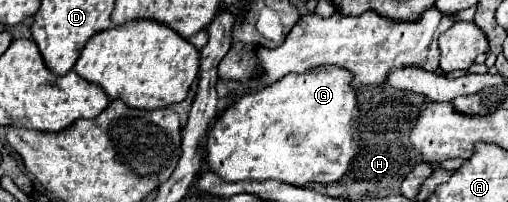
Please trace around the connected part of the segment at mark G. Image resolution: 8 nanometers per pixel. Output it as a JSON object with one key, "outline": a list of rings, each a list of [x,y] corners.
{"outline":[[[319,66],[303,74],[287,74],[257,92],[231,102],[207,132],[205,166],[223,182],[277,180],[293,186],[339,180],[357,152],[355,122],[359,106],[351,88],[351,72]]]}

